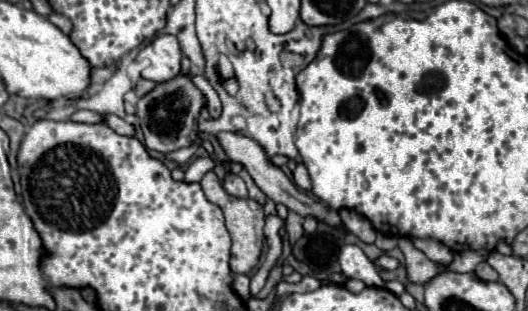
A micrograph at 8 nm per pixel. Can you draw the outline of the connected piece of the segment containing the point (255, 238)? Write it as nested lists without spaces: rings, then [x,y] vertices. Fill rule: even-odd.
[[[209,171],[203,181],[201,181],[201,187],[205,191],[205,197],[219,205],[223,215],[225,215],[225,225],[227,225],[227,231],[231,233],[231,241],[233,241],[233,249],[231,249],[231,271],[233,273],[249,273],[257,263],[259,263],[259,257],[261,257],[261,251],[263,251],[263,243],[265,243],[265,235],[263,235],[263,225],[265,225],[265,213],[263,213],[263,205],[245,197],[245,199],[239,199],[239,197],[229,197],[229,193],[225,193],[221,181],[217,179],[217,175],[213,171]]]

